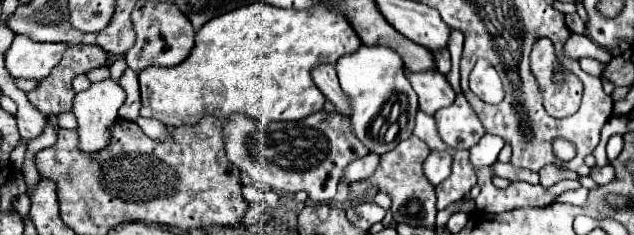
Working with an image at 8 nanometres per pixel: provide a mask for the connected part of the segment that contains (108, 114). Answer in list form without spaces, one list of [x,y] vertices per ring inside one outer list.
[[[114,79],[92,83],[86,91],[76,93],[72,113],[78,119],[80,147],[88,153],[108,145],[108,127],[118,119],[118,109],[126,99],[124,89]]]

